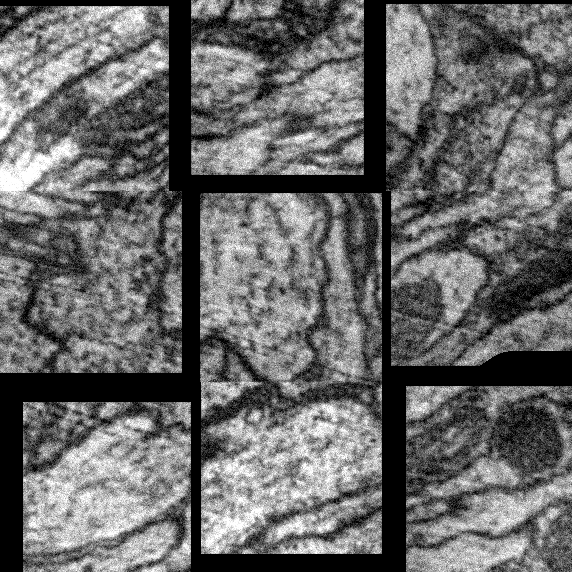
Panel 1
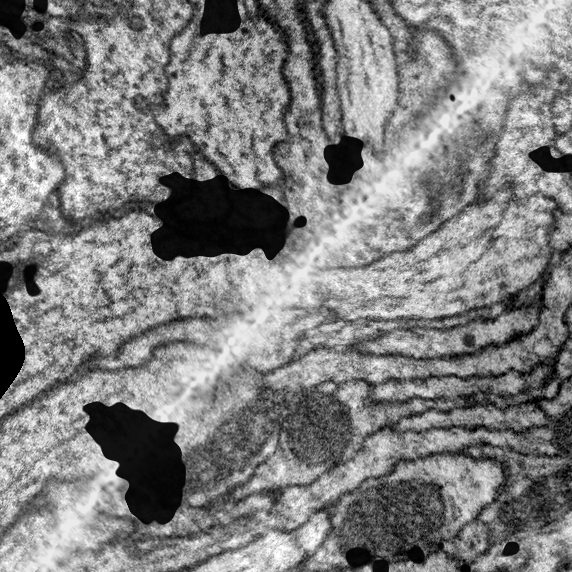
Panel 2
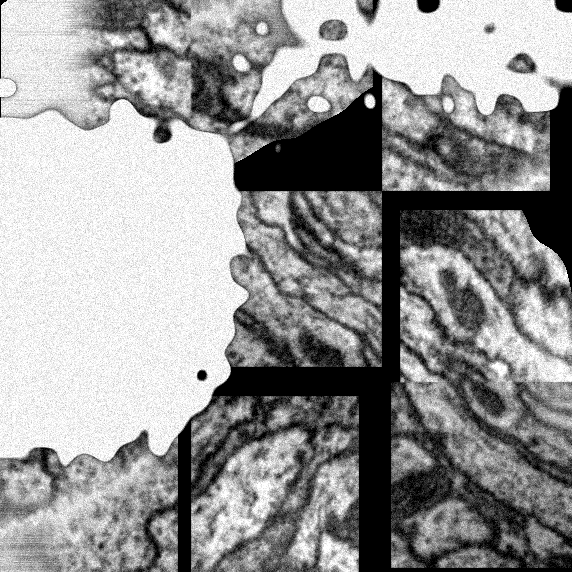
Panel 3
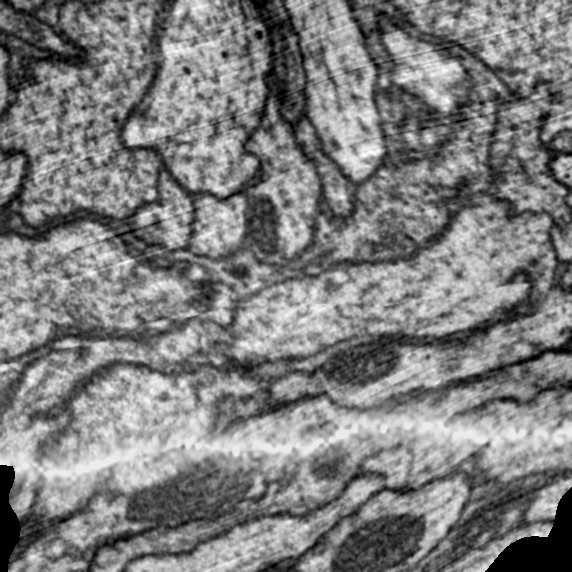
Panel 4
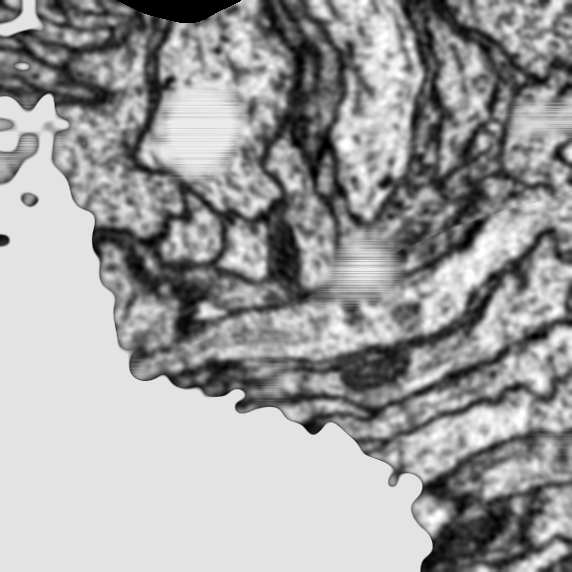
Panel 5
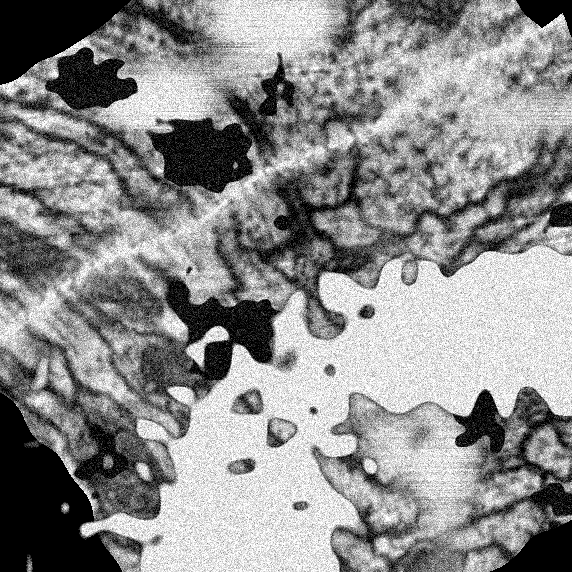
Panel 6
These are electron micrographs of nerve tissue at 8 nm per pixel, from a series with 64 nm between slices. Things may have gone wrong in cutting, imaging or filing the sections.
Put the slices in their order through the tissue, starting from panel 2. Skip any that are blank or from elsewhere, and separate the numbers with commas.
2, 1, 6, 4, 5, 3

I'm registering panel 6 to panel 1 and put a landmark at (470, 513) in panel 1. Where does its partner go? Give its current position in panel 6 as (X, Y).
(82, 342)

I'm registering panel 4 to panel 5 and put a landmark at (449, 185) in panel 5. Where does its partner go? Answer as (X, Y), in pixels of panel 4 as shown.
(445, 185)

